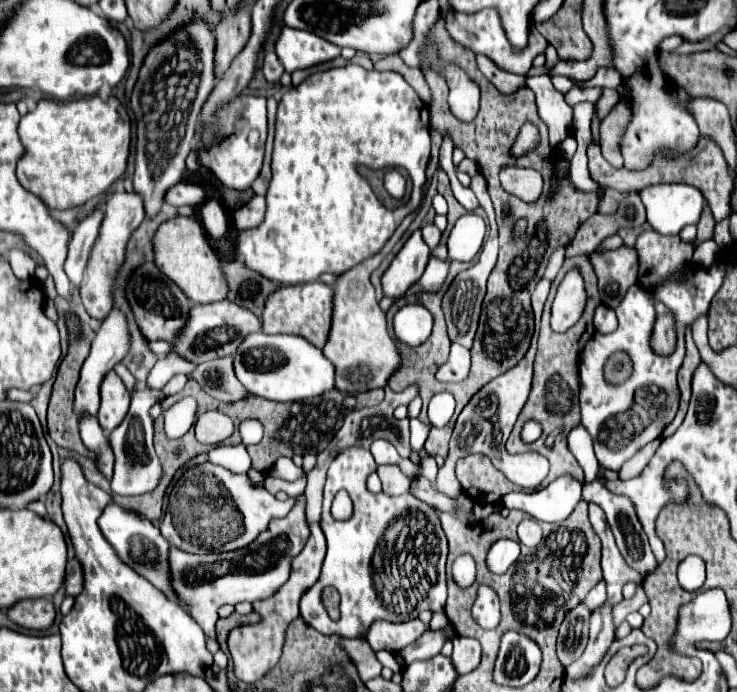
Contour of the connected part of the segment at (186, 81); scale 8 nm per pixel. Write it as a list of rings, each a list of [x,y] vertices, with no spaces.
[[[196,20],[192,26],[178,30],[170,40],[152,48],[140,70],[140,78],[130,96],[130,108],[136,118],[136,172],[134,192],[142,196],[148,218],[158,216],[164,206],[166,192],[176,186],[186,172],[186,156],[192,150],[192,138],[196,132],[198,114],[214,86],[214,34],[208,32],[206,24]]]

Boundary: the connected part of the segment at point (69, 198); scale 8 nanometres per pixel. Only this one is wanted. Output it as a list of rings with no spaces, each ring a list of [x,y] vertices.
[[[90,96],[70,102],[44,98],[32,112],[22,116],[18,134],[26,146],[26,156],[16,170],[18,180],[50,208],[64,210],[108,192],[124,176],[132,144],[132,122],[116,96],[108,100]]]

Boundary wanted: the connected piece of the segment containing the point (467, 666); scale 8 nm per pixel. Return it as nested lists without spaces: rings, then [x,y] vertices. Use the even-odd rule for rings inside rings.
[[[454,636],[452,638],[454,652],[452,652],[452,662],[458,666],[458,674],[468,674],[480,664],[482,656],[482,646],[476,638],[466,638],[466,636]]]

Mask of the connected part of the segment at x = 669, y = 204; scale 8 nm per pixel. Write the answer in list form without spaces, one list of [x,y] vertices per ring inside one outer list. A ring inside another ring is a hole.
[[[656,184],[656,186],[644,188],[640,192],[640,198],[642,198],[646,212],[648,212],[648,224],[658,234],[664,234],[664,236],[678,234],[688,224],[698,224],[700,214],[702,214],[702,206],[704,206],[702,192],[690,184]]]

